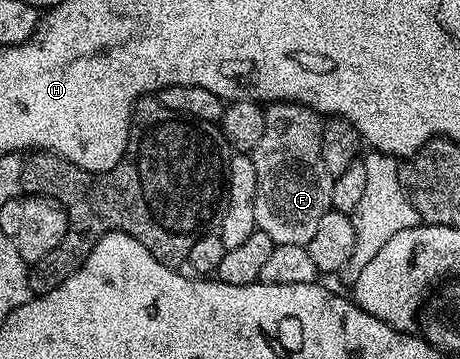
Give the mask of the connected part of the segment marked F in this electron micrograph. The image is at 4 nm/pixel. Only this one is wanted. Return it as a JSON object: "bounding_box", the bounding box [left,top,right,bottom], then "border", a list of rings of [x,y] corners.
{"bounding_box":[251,100,333,244],"border":[[[284,100],[266,105],[263,113],[265,130],[261,139],[251,151],[253,170],[257,170],[257,198],[255,199],[255,227],[260,232],[269,234],[277,244],[308,244],[317,231],[317,226],[325,214],[332,211],[331,195],[333,178],[325,170],[325,161],[321,158],[321,134],[324,117],[303,104],[290,104]]]}

